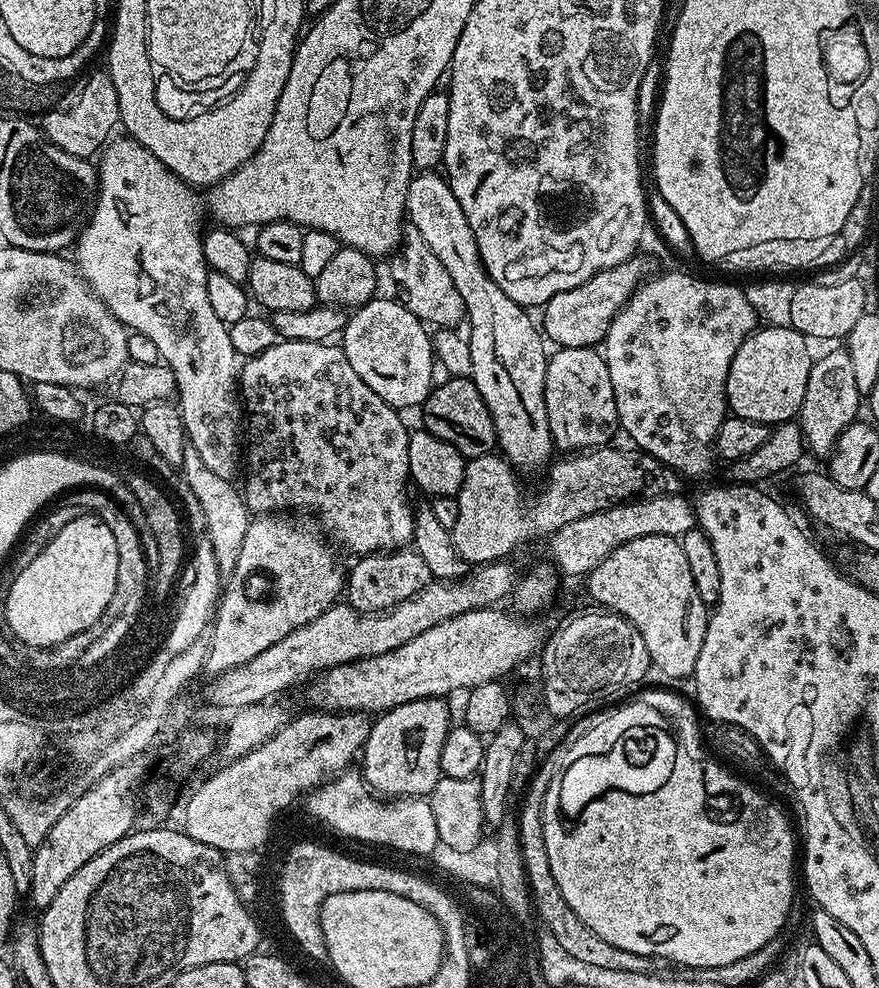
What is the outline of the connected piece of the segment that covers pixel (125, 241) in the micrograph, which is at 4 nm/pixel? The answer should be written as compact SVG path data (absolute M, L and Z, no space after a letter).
M131 138L113 139L103 149L98 160L98 175L100 177L100 190L96 193L96 208L88 218L87 224L80 231L80 236L74 245L74 263L80 270L80 277L88 283L94 294L102 298L102 302L124 324L125 328L146 334L158 345L158 354L161 361L170 366L170 370L176 378L178 391L178 407L180 416L184 419L184 433L188 435L191 451L196 451L195 459L205 464L207 470L214 470L218 478L232 480L235 477L236 467L242 464L242 401L238 395L238 357L234 346L230 343L228 325L222 322L222 318L214 315L214 309L210 306L210 297L206 294L206 278L209 274L208 263L204 261L204 238L200 223L204 220L204 204L200 196L191 188L188 180L179 180L166 165L154 158L146 146Z

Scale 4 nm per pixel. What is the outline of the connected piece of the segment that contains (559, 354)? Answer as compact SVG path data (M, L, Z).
M595 347L560 348L548 356L546 382L546 418L550 418L553 445L565 453L598 448L618 432L620 419L614 402L614 386L610 386L610 370L603 355Z

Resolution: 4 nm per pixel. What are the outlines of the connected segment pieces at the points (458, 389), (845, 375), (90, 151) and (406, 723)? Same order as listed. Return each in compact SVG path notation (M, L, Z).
M453 375L444 385L433 388L432 393L424 399L423 427L442 442L450 442L468 460L480 455L490 455L497 451L494 418L490 418L490 410L486 402L482 402L482 394L478 394L478 386L467 375Z
M836 346L833 348L836 348L833 352L828 352L825 356L817 355L813 359L810 378L806 378L806 394L802 398L802 406L798 413L798 423L807 451L809 453L812 451L814 455L821 456L821 458L827 457L831 453L842 434L842 430L846 430L846 426L850 426L852 421L857 419L859 412L856 411L862 408L862 395L854 380L854 369L850 354L843 347Z
M107 70L94 73L85 82L80 97L69 108L62 108L44 113L42 131L58 150L66 150L66 154L74 154L74 158L87 160L95 157L113 139L112 131L120 124L118 90L114 90L114 82Z
M427 696L391 708L389 712L381 712L371 721L362 749L362 775L375 795L381 798L424 798L434 790L442 775L442 742L446 742L446 734L454 724L448 703L447 699L439 696Z

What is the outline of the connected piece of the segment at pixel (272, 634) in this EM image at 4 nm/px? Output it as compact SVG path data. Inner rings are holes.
M260 514L249 523L246 538L242 538L242 551L238 554L238 562L234 570L227 573L214 621L210 626L202 667L205 673L234 670L234 666L250 662L250 658L262 654L262 650L274 646L274 642L282 642L282 638L298 630L298 626L314 622L318 614L322 614L341 599L346 588L346 568L336 561L335 554L320 541L320 536L322 537L322 532L315 519L296 514Z

